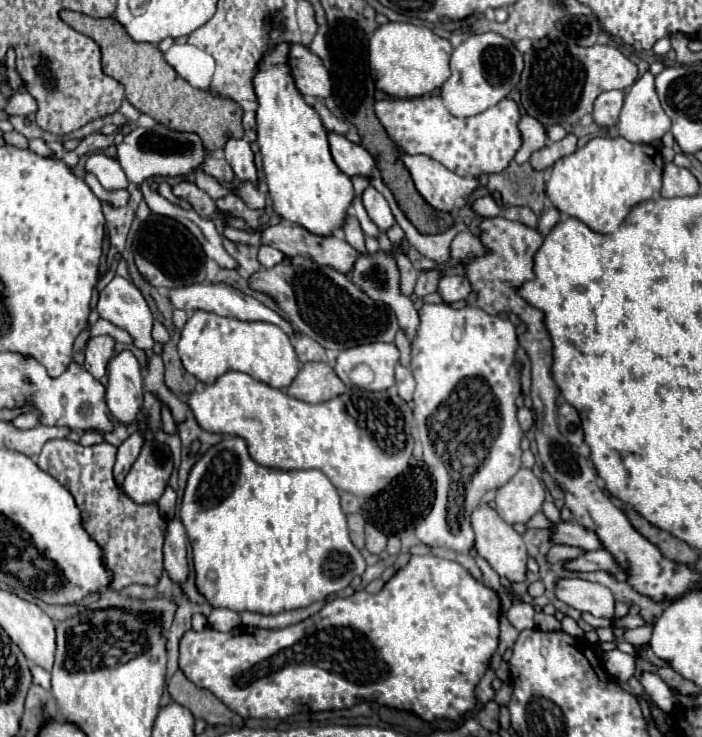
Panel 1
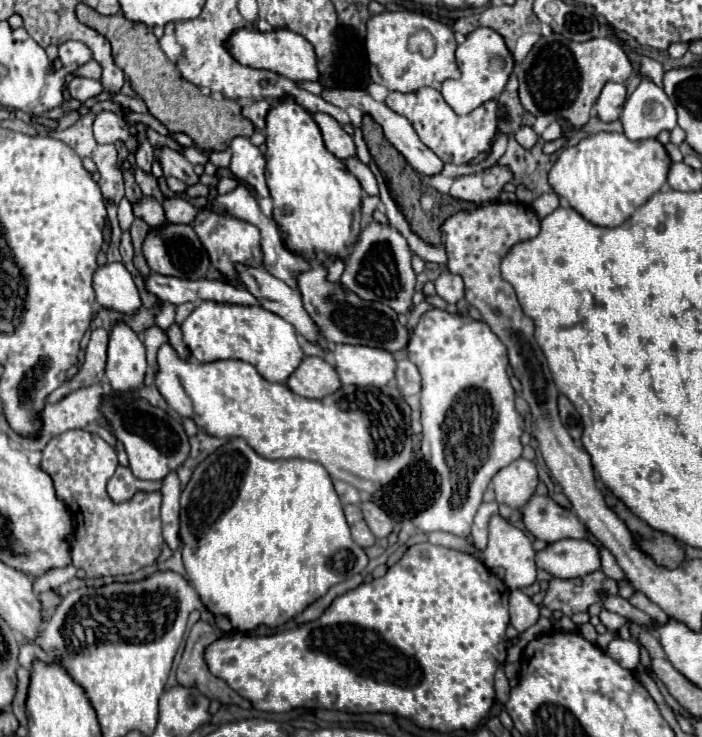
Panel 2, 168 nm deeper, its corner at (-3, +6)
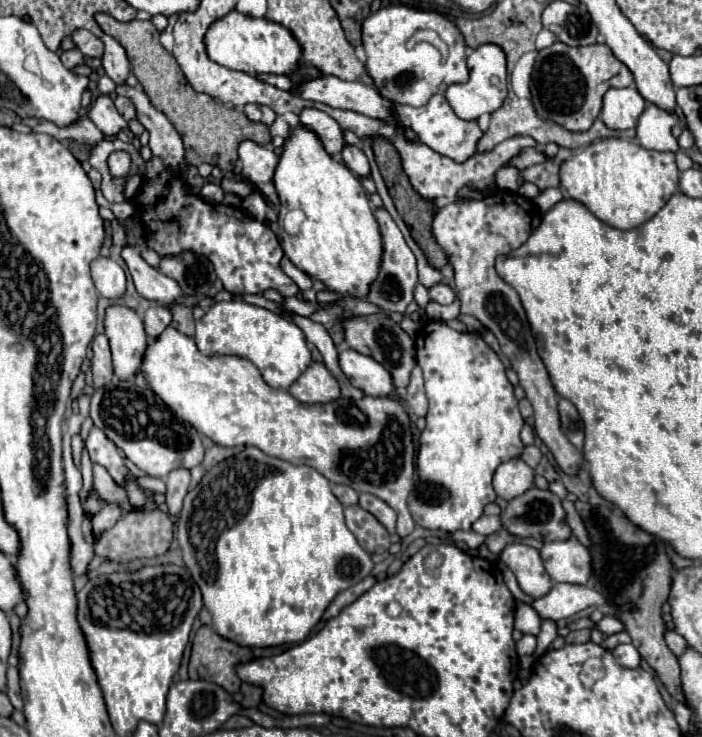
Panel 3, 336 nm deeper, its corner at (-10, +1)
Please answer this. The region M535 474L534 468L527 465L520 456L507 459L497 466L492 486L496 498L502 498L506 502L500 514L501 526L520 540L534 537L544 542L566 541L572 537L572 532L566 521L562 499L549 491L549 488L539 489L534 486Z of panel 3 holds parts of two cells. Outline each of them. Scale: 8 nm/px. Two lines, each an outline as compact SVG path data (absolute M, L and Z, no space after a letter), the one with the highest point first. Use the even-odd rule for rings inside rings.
M520 456L503 461L497 466L492 479L496 498L502 498L506 502L525 493L534 487L535 474L534 468L527 465Z
M530 487L525 493L506 501L506 506L502 508L500 514L500 521L505 531L520 540L534 537L544 542L550 542L566 541L572 537L571 528L566 521L566 514L562 506L562 499L549 491L549 488Z

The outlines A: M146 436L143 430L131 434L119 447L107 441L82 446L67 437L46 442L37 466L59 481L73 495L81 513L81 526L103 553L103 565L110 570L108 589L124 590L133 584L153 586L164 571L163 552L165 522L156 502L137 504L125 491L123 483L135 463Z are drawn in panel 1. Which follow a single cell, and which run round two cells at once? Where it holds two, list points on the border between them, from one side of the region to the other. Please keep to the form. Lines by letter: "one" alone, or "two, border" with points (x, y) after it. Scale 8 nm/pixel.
A: two, border (118, 447), (111, 471), (115, 484), (121, 489)

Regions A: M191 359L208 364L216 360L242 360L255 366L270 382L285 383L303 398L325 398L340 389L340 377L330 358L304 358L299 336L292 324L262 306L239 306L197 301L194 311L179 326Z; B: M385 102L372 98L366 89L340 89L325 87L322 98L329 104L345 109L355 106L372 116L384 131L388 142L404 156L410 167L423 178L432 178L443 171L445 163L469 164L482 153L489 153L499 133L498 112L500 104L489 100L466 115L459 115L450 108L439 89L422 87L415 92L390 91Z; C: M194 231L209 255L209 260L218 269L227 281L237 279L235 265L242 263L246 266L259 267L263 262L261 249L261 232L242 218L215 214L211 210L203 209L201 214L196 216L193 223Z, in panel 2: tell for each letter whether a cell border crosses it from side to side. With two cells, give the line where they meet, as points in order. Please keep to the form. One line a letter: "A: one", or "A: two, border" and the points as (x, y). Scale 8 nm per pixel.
A: two, border (304, 358), (293, 371), (285, 383)
B: two, border (384, 103), (402, 115), (413, 127), (417, 136), (444, 163)
C: one

